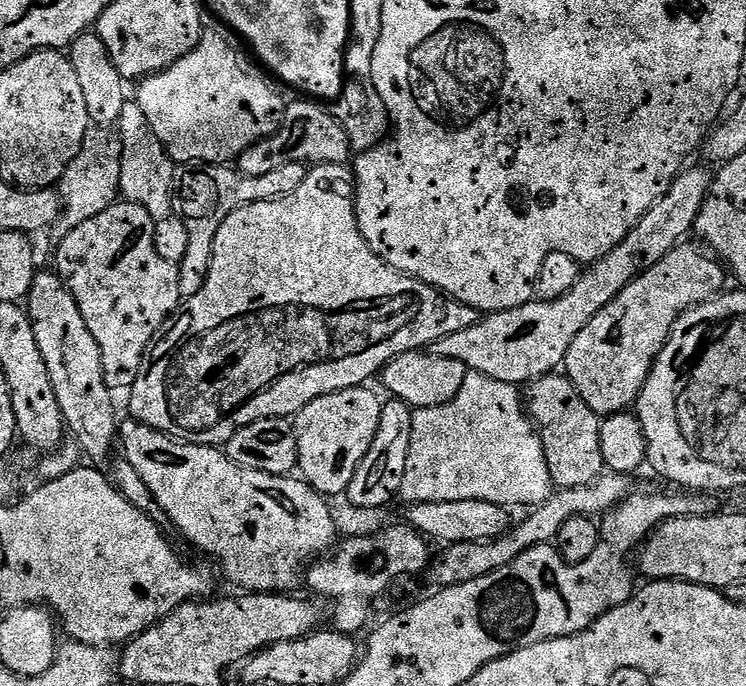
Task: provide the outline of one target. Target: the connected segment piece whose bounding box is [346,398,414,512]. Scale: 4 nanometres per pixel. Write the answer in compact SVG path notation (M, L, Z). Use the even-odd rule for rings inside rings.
M395 398L383 401L378 422L378 434L374 434L374 442L362 458L358 470L354 470L354 478L346 493L356 508L365 508L372 512L375 508L384 508L393 499L399 497L402 478L406 474L406 458L410 458L410 434L412 433L413 408L406 402Z

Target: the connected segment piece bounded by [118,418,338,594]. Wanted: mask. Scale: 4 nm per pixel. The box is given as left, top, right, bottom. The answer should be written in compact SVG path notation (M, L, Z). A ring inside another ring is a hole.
M128 418L124 424L121 423L118 428L119 435L124 440L123 459L130 462L130 466L134 466L134 470L138 470L138 474L142 474L142 482L146 482L146 486L150 486L150 494L154 494L154 498L158 498L158 506L162 506L162 510L166 510L169 521L193 544L196 548L201 548L208 556L213 556L220 563L222 571L228 575L228 580L232 584L237 584L237 589L243 590L248 594L258 592L274 592L277 594L287 593L288 588L292 588L296 583L301 583L302 577L305 575L305 566L311 565L313 562L319 561L321 558L327 557L329 553L337 547L336 540L336 520L332 517L332 512L328 509L329 501L316 492L308 484L307 480L297 478L295 475L275 476L274 474L266 474L258 470L246 470L242 466L238 466L228 456L227 451L221 450L219 447L211 444L189 444L183 440L174 440L171 436L167 436L165 432L156 432L153 428L141 426L137 421Z

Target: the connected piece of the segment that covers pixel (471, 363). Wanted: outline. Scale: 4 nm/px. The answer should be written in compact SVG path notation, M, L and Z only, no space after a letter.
M702 168L689 170L681 171L680 175L673 180L668 194L663 196L635 224L630 234L610 254L581 271L578 282L574 284L574 289L568 291L562 298L555 299L554 302L533 300L528 304L516 307L514 310L489 313L481 317L481 320L474 326L455 331L454 334L447 335L446 338L433 344L430 349L431 355L453 358L453 360L466 365L469 371L482 373L483 376L494 378L495 381L517 386L529 384L539 377L555 373L563 365L574 338L585 329L590 319L594 318L599 310L604 309L609 302L616 298L632 280L636 280L646 269L657 265L666 254L673 251L687 232L695 227L697 216L704 205L705 192L709 189L710 175L708 176Z

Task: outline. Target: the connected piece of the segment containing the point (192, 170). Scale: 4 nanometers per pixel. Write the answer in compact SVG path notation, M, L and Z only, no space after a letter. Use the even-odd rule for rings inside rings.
M298 162L278 166L278 170L270 170L270 174L261 176L246 176L228 164L179 165L172 183L172 210L178 218L182 218L182 222L186 222L186 230L190 230L190 243L186 246L186 258L182 258L178 265L181 297L187 298L198 294L198 290L202 290L202 286L206 286L218 226L222 226L222 222L226 218L230 218L230 214L234 214L234 210L254 202L277 200L294 194L298 190L298 186L302 186L302 182L306 182L309 171L308 164Z

